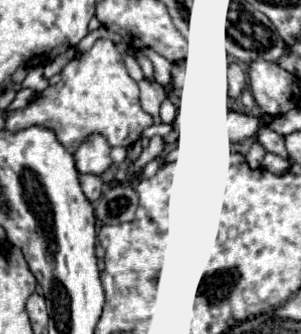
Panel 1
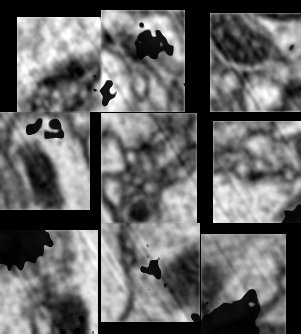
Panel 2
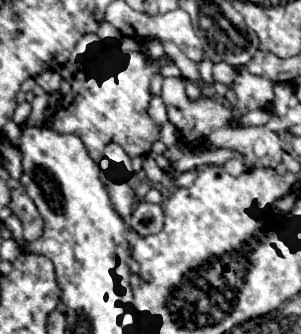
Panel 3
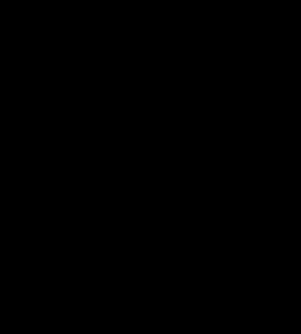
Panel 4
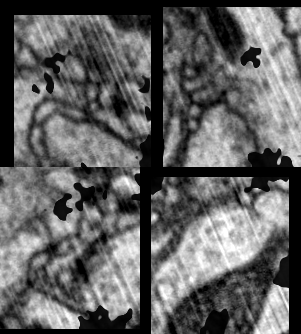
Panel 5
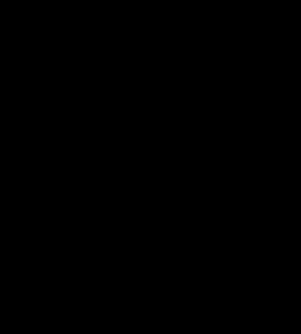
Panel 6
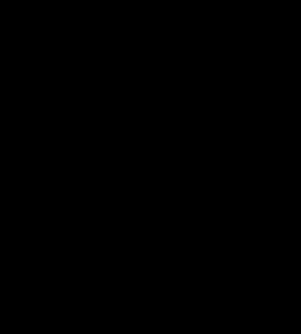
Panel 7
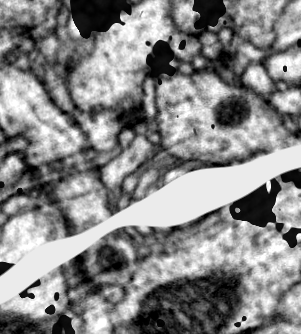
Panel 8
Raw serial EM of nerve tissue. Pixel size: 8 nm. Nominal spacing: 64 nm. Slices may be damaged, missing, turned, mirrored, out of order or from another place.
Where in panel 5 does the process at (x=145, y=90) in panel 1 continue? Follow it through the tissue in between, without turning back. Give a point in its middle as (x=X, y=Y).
(x=38, y=142)

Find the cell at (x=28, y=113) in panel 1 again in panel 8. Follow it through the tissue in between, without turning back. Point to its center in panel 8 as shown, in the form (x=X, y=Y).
(x=122, y=51)

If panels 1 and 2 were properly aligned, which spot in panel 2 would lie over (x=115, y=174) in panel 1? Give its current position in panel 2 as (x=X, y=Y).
(x=133, y=178)

